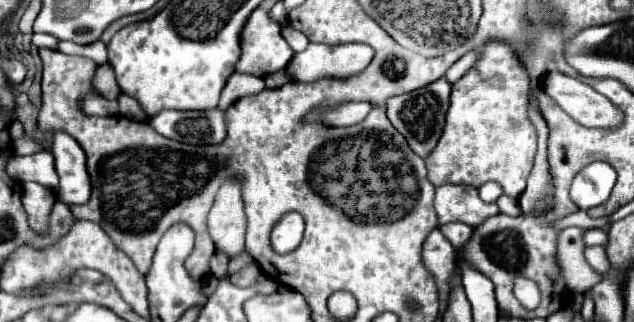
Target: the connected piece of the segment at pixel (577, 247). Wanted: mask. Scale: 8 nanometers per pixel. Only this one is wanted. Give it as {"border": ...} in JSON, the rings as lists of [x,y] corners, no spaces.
{"border":[[[564,228],[558,234],[556,262],[561,268],[567,289],[573,294],[582,294],[586,288],[598,284],[601,280],[601,276],[584,262],[582,234],[582,228]]]}

